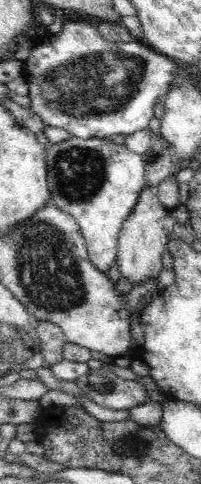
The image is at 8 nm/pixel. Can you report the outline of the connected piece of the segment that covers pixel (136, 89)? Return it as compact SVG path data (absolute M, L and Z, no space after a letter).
M65 22L63 24L63 30L58 34L49 34L49 37L44 38L44 41L40 45L37 45L35 49L30 50L30 55L27 60L24 61L24 67L22 76L29 85L29 98L31 99L30 109L34 110L42 119L47 126L54 126L55 128L62 128L77 138L88 139L88 138L102 138L109 139L113 138L115 134L122 134L126 137L138 130L145 129L151 118L153 118L153 110L155 110L155 104L162 102L171 88L171 82L173 82L173 76L177 70L183 70L181 64L177 63L173 59L158 53L155 49L146 48L141 45L135 39L131 42L123 42L117 40L116 42L109 42L103 38L101 32L98 30L98 26L93 24L87 24L87 22Z

